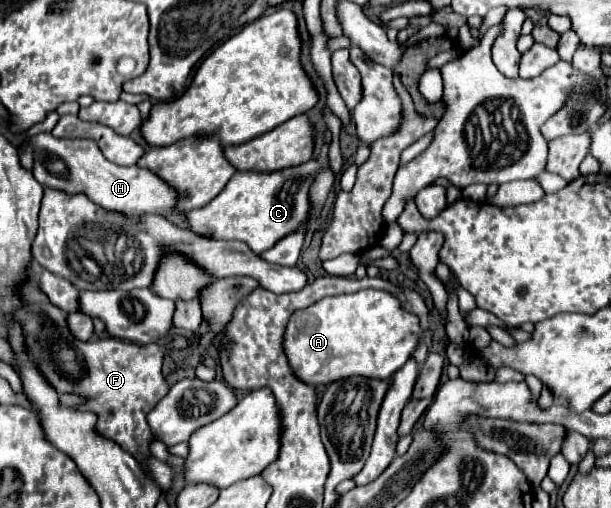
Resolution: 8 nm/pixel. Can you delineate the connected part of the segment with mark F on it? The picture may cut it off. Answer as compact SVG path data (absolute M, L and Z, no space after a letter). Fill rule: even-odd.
M36 264L28 266L28 286L24 286L24 298L28 298L28 310L20 314L24 318L24 336L28 342L28 354L32 354L32 362L36 362L36 368L40 374L44 374L46 382L58 390L60 394L78 394L80 398L86 398L84 404L78 404L76 410L80 412L96 412L96 432L120 446L124 446L126 452L130 452L142 470L146 470L146 460L150 454L150 442L156 440L150 432L150 426L146 422L146 414L168 394L170 386L162 376L162 358L166 356L164 346L150 344L150 346L138 346L134 342L116 340L116 338L104 338L104 340L88 340L80 342L76 340L66 324L66 312L56 308L48 296L42 292L38 282L38 272L34 268ZM72 352L78 360L82 360L82 366L74 366Z

